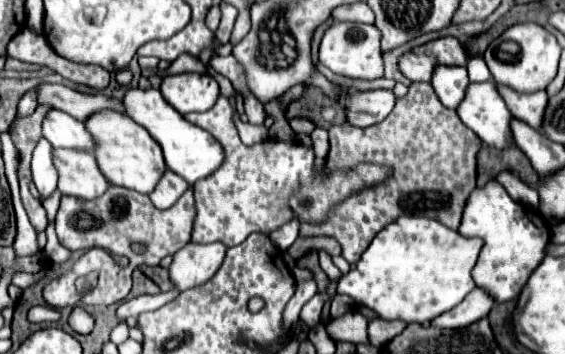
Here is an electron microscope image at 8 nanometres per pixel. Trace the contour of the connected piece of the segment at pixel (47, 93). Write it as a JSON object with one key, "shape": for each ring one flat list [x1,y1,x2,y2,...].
{"shape":[[40,84,36,86,36,102,38,106,50,106,56,110,62,110,70,116,74,116,76,120,86,120,92,112,96,110,116,110,116,112,124,112,124,104,120,100,114,98,106,98,102,94,96,96,88,96,88,94,80,94,68,86,62,84]]}

